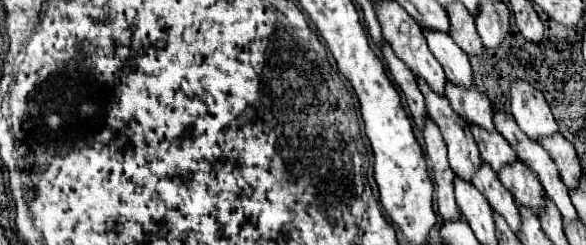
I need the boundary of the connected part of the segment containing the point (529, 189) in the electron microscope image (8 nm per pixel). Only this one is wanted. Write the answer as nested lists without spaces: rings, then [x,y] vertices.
[[[515,159],[511,167],[503,167],[503,171],[499,171],[499,179],[513,193],[517,205],[527,205],[537,215],[541,213],[543,187],[539,179],[535,179],[535,171],[531,171],[531,167],[527,167],[521,159]]]

